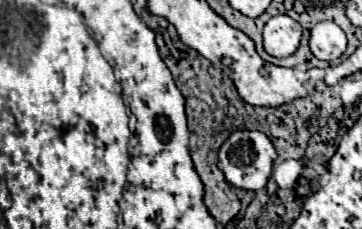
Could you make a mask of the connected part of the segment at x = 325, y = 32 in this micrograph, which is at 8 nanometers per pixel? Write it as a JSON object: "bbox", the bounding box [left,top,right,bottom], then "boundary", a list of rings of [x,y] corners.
{"bbox":[310,21,346,61],"boundary":[[[322,21],[310,29],[310,51],[316,59],[334,61],[346,51],[346,35],[344,31],[332,23]]]}

